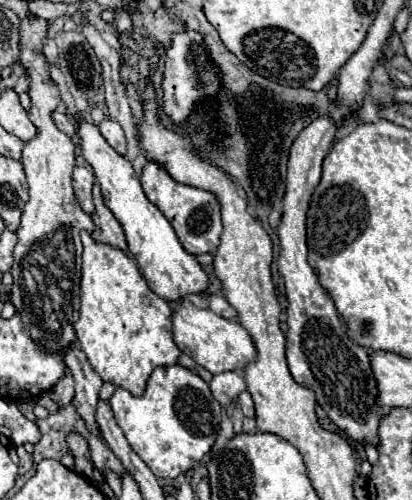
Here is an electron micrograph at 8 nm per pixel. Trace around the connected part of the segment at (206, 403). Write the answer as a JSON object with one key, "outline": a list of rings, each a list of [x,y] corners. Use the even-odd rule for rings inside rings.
{"outline":[[[179,364],[155,368],[141,396],[131,396],[127,390],[117,388],[109,404],[129,446],[159,480],[179,478],[199,466],[219,432],[219,402],[213,398],[207,382]]]}

